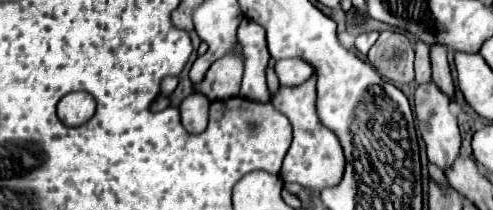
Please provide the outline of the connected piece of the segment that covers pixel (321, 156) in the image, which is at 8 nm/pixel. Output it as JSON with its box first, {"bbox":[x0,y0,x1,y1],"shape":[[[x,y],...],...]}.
{"bbox":[275,76,345,194],"shape":[[[311,76],[301,86],[279,88],[279,92],[275,94],[275,108],[279,112],[283,112],[293,126],[293,144],[283,160],[283,168],[279,174],[285,182],[297,182],[311,194],[315,194],[315,192],[319,194],[323,188],[337,186],[345,172],[345,154],[343,154],[341,142],[329,128],[325,128],[321,124],[321,120],[317,116],[315,100],[317,100],[315,76]]]}

